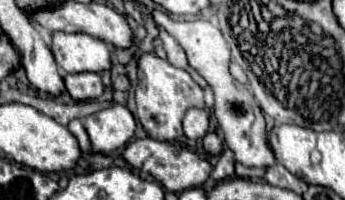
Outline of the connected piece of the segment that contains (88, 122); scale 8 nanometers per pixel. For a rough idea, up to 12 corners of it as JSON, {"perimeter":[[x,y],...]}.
{"perimeter":[[124,105],[88,115],[92,151],[110,155],[132,139],[136,121]]}

